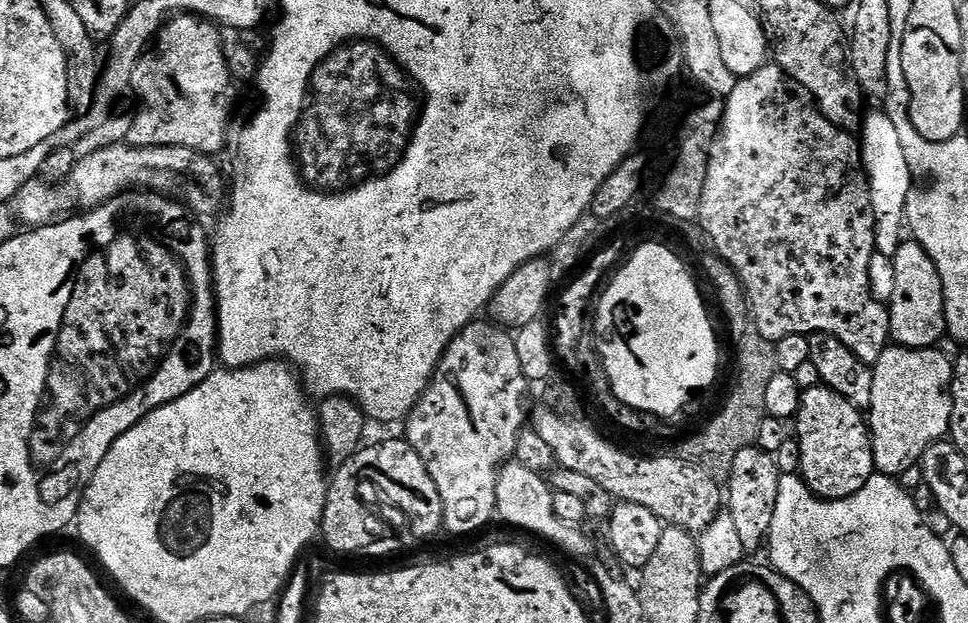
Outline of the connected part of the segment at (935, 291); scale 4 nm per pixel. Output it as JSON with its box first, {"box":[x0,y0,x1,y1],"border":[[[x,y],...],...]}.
{"box":[890,246,946,349],"border":[[[919,246],[900,247],[896,256],[892,257],[894,264],[895,289],[890,301],[892,313],[891,339],[899,346],[910,349],[935,347],[946,334],[944,318],[944,283],[938,274],[936,264]]]}

